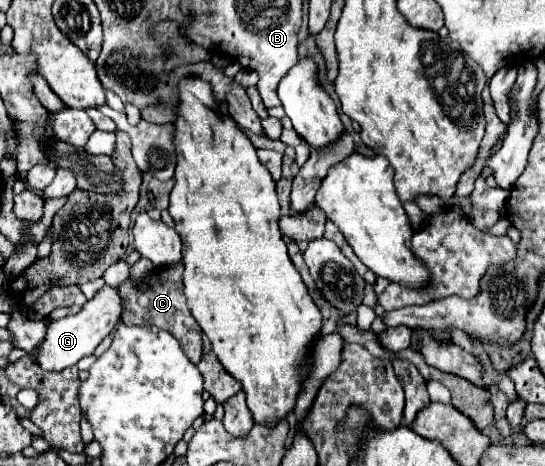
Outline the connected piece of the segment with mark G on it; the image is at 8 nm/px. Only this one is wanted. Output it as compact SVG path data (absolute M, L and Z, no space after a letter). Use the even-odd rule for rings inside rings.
M104 287L94 299L86 301L80 313L68 315L58 321L50 321L42 345L36 351L32 351L32 359L40 363L44 371L62 371L66 367L76 365L82 357L92 355L98 343L114 331L114 327L120 323L120 315L122 315L122 299L118 291L112 287Z

